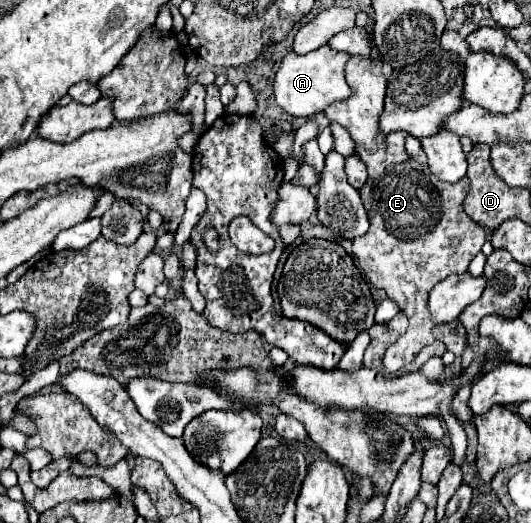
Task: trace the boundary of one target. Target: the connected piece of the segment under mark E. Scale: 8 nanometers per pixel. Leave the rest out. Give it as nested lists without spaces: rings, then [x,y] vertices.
[[[350,56],[346,62],[346,82],[352,88],[352,96],[330,104],[324,114],[330,122],[344,126],[356,142],[356,154],[368,168],[368,182],[360,188],[360,198],[366,206],[370,228],[364,236],[352,240],[352,253],[361,273],[376,286],[386,290],[400,310],[408,316],[410,326],[384,354],[382,366],[386,372],[396,374],[408,366],[416,354],[440,340],[458,358],[466,350],[466,330],[460,322],[448,322],[436,326],[430,320],[426,306],[428,292],[448,278],[450,274],[464,274],[470,260],[480,252],[486,242],[486,232],[462,210],[462,202],[468,194],[468,178],[456,184],[438,180],[426,166],[410,160],[404,150],[406,132],[392,132],[388,136],[378,132],[378,116],[384,108],[386,78],[382,74],[380,58]]]

